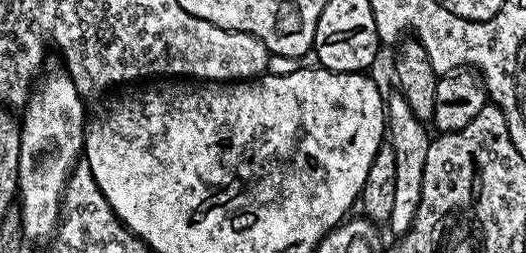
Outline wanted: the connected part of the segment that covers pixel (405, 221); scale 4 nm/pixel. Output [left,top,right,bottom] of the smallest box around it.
[385,93,432,237]

